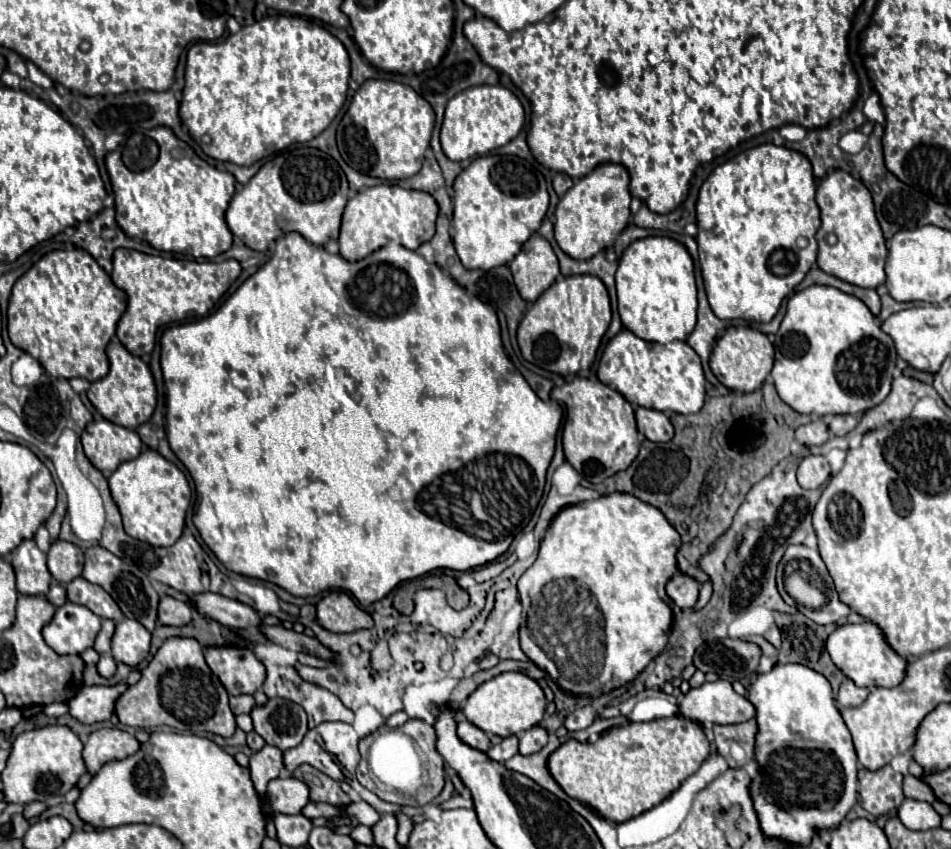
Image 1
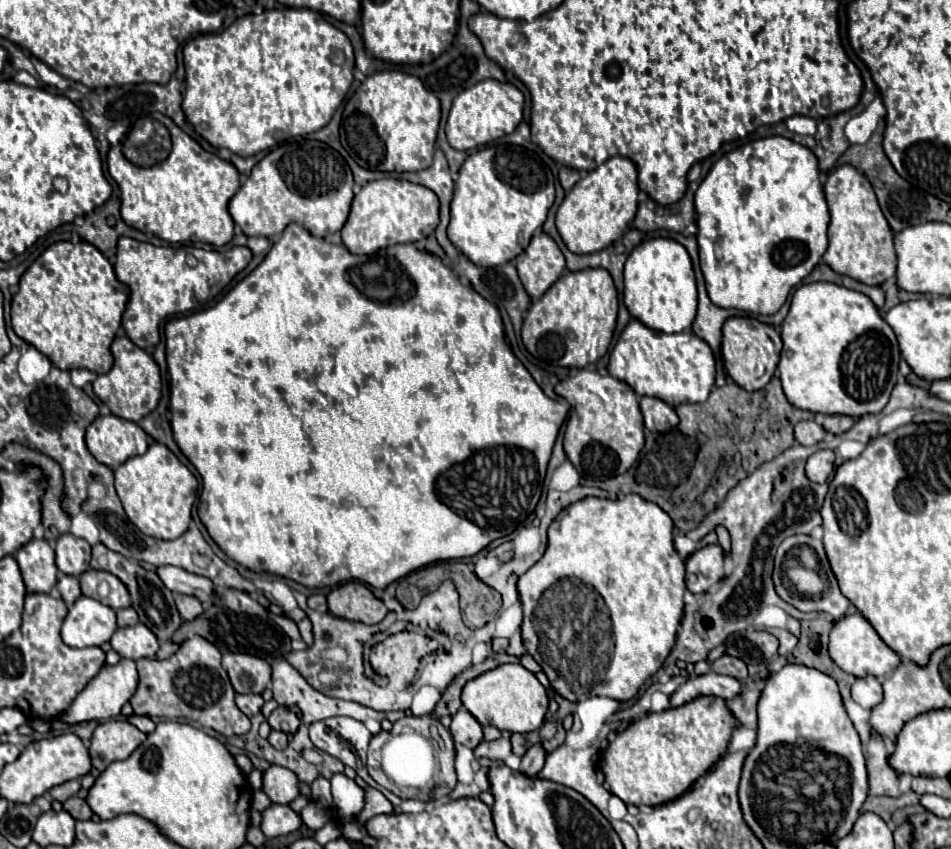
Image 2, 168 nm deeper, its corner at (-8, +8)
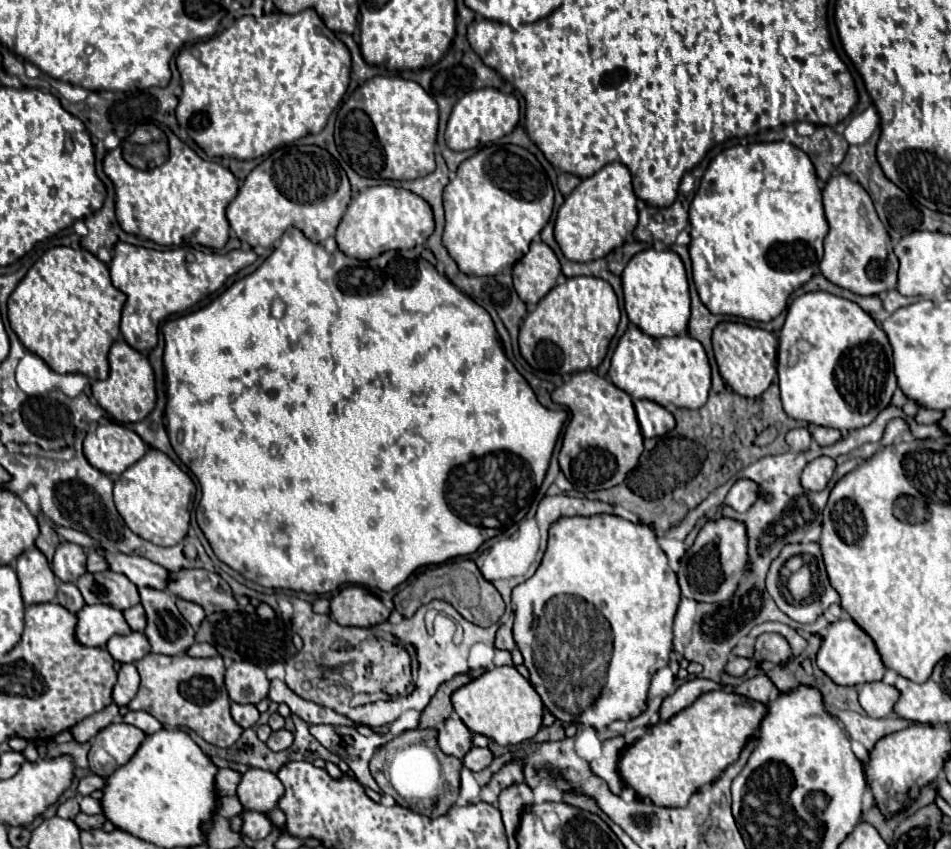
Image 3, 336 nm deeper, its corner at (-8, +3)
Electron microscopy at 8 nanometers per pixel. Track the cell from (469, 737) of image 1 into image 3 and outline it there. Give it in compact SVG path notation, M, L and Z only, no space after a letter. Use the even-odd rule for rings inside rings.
M454 712L444 726L438 730L438 746L444 754L464 758L466 752L472 748L472 734L466 728L466 724L460 720L460 716Z

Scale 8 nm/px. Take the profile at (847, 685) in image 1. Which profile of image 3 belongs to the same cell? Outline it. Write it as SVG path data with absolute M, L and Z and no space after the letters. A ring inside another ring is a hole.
M868 682L858 688L860 706L872 718L886 718L888 714L892 714L896 698L898 698L896 688L884 682Z

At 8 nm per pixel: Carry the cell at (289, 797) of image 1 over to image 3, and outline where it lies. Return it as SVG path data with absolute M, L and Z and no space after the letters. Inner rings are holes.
M250 768L238 784L238 798L244 810L270 812L284 796L284 784L274 772Z

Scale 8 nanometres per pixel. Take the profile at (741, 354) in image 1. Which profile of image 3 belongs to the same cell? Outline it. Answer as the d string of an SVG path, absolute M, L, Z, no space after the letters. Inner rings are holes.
M720 322L720 326L716 326L714 330L712 344L720 374L736 394L746 398L758 398L776 378L778 340L770 332L738 322Z

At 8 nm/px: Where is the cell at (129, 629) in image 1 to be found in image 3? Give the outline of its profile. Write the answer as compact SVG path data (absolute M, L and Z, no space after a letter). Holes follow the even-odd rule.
M132 632L128 636L112 636L106 648L118 662L138 662L152 650L148 638L142 632Z

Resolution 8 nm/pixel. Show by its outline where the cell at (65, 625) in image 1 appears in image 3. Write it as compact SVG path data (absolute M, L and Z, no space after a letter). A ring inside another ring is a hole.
M86 604L76 616L78 616L78 624L74 636L82 646L102 648L114 634L132 632L122 612L106 604L94 604L94 606Z

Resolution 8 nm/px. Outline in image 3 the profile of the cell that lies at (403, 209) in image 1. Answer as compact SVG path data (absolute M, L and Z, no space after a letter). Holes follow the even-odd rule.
M380 184L366 188L356 200L350 202L338 230L338 248L356 260L368 260L380 256L384 250L402 250L424 244L434 232L434 216L430 204L418 194L396 188L390 184Z

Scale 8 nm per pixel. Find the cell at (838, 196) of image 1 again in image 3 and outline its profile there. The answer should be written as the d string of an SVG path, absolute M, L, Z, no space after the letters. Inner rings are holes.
M838 174L828 180L822 196L830 230L824 240L824 258L820 262L820 272L830 282L862 296L874 296L896 288L898 258L892 252L890 236L876 214L870 194L848 174Z

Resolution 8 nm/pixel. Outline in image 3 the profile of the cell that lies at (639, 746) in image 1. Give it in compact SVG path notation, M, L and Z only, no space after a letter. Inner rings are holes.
M724 690L702 694L692 706L684 708L680 714L672 716L670 720L662 720L654 726L648 726L642 738L632 742L620 756L618 772L622 782L632 788L638 796L650 798L656 806L686 806L688 798L704 784L716 780L724 768L740 756L740 750L744 748L746 740L752 736L752 732L758 728L760 720L766 714L766 706L740 698L738 694L728 694Z

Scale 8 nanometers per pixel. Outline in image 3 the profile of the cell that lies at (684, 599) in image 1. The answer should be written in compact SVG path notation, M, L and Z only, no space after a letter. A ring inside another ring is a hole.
M720 518L718 522L706 522L694 544L680 560L680 570L678 570L680 590L686 598L692 598L696 602L728 600L734 594L738 580L744 576L746 566L748 566L748 554L746 554L744 524L730 518Z

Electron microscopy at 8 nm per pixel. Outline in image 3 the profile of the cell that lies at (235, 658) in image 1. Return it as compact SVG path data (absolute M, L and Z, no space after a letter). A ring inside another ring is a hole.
M228 662L226 664L226 688L230 700L240 704L258 704L268 696L270 680L266 672L250 662Z

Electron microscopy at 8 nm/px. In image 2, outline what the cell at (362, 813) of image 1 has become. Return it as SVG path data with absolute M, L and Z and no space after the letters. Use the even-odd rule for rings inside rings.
M334 773L330 781L332 781L332 797L334 797L332 811L340 821L350 821L364 807L364 791L344 773Z

